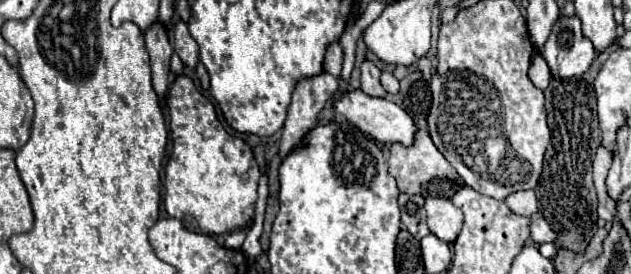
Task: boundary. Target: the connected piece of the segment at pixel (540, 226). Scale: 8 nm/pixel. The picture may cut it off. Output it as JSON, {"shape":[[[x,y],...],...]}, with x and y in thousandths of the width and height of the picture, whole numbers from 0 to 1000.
{"shape":[[[845,792],[842,799],[842,872],[851,894],[880,880],[880,850],[873,843],[873,828],[867,828],[867,807],[861,792]]]}

